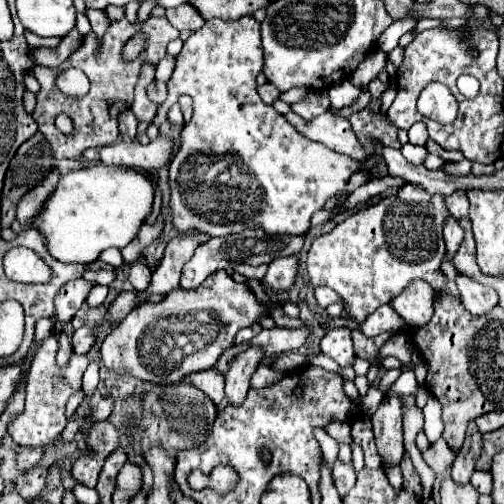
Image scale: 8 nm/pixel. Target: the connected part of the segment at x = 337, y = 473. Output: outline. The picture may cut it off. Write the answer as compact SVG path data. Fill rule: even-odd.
M335 459L335 463L333 463L333 479L335 479L335 487L337 487L339 495L345 495L355 485L355 469L353 469L353 465Z

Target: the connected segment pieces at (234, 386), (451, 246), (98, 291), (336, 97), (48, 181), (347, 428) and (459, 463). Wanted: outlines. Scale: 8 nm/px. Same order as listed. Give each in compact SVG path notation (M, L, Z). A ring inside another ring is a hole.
M255 345L245 349L243 353L237 353L231 359L229 371L225 373L225 395L227 395L229 403L239 405L245 401L247 389L249 389L249 379L261 361L263 361L263 349L259 349Z
M449 217L449 219L445 221L443 235L445 235L445 245L447 245L447 251L449 251L449 255L453 255L454 257L457 249L460 247L464 239L464 232L459 225L458 220L453 217Z
M95 285L95 289L91 289L91 293L87 295L85 301L87 301L91 307L99 307L99 305L105 301L105 297L107 297L107 287Z
M339 81L329 89L329 101L331 101L331 107L335 109L351 105L359 95L361 95L361 89L351 85L351 81Z
M51 171L47 173L47 177L43 177L43 181L31 189L31 193L23 195L19 199L19 205L17 205L17 221L27 227L31 223L31 217L35 217L43 205L43 201L51 195L51 191L55 189L57 185L57 179L59 179L59 173L57 171Z
M331 421L327 427L325 427L325 431L329 433L329 435L333 435L333 439L335 441L339 441L339 443L351 443L351 423L339 423L339 421Z
M471 421L467 425L467 435L465 435L465 441L461 445L461 449L457 451L457 457L451 465L451 477L455 483L469 483L471 479L471 473L475 471L475 461L481 453L481 447L483 447L483 439L481 439L481 433L477 429L477 425Z

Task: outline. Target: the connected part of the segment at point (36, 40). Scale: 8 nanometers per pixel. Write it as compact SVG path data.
M25 31L25 37L27 37L27 43L31 47L57 47L59 41L61 41L59 37L39 37L39 35L31 33L31 31Z

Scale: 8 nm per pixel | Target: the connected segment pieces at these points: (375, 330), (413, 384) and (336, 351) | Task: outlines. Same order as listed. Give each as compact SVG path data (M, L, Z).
M387 303L387 305L381 305L379 309L375 309L375 313L371 313L359 329L365 337L375 337L385 331L407 331L407 325Z
M413 365L411 367L402 366L401 377L395 381L395 385L387 391L389 395L391 393L397 393L397 395L417 395L417 379L415 379L415 373L413 373Z
M331 329L321 339L321 353L331 357L339 367L351 367L355 361L353 353L353 341L351 341L351 329Z

